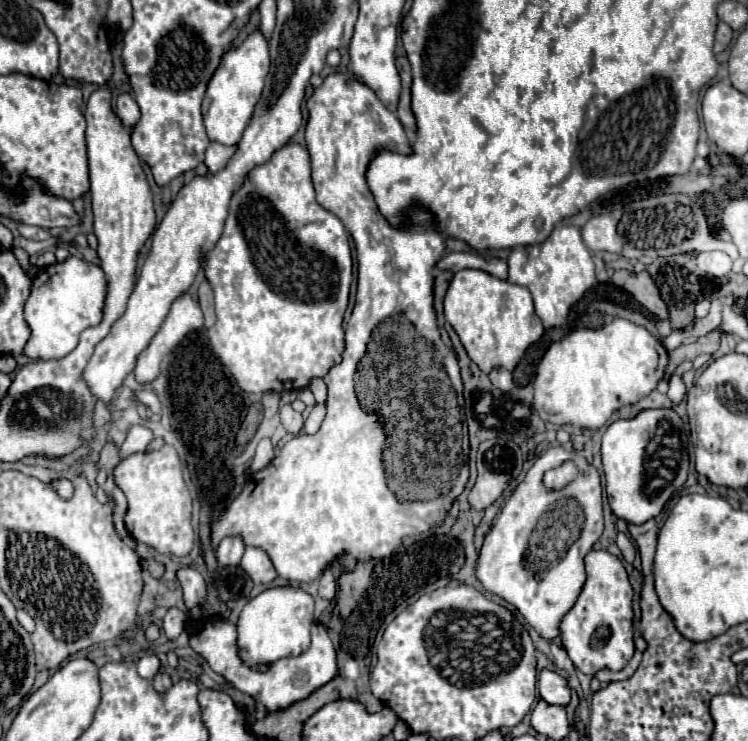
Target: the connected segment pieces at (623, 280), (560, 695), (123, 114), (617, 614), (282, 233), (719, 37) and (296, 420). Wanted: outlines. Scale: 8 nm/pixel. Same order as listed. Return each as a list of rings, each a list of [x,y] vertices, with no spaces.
[[[616,270],[612,282],[626,290],[628,294],[634,296],[636,302],[640,302],[650,314],[654,314],[656,318],[668,318],[668,308],[660,298],[660,292],[656,288],[656,284],[652,282],[648,272],[640,272],[640,274],[632,274],[626,270]]]
[[[544,668],[538,676],[538,692],[540,692],[540,698],[546,700],[548,704],[568,706],[570,702],[568,680],[562,674],[548,668]]]
[[[130,94],[118,98],[118,112],[116,112],[116,116],[124,122],[124,126],[130,126],[130,128],[140,120],[140,108],[138,108],[136,100]]]
[[[590,550],[584,558],[586,582],[574,606],[560,622],[562,644],[576,670],[596,674],[598,670],[622,670],[632,660],[634,646],[634,590],[622,562],[608,550]]]
[[[288,142],[280,150],[272,154],[272,158],[266,164],[260,164],[252,168],[242,186],[234,190],[230,206],[228,206],[228,218],[224,224],[224,232],[216,246],[212,248],[212,254],[200,262],[204,278],[210,282],[214,290],[214,302],[216,302],[216,324],[208,330],[210,348],[214,354],[224,362],[224,366],[230,370],[234,380],[244,392],[250,394],[264,394],[264,392],[284,392],[284,390],[300,390],[308,386],[308,382],[316,376],[324,376],[336,362],[340,362],[340,354],[344,350],[344,330],[342,330],[342,318],[348,306],[348,292],[352,282],[352,258],[350,258],[350,244],[348,244],[348,232],[342,226],[342,222],[326,212],[314,196],[314,186],[310,178],[310,154],[302,144]]]
[[[718,22],[716,28],[716,42],[714,42],[714,52],[720,54],[732,40],[732,28],[726,22]]]
[[[282,404],[280,406],[280,418],[282,418],[282,426],[290,432],[290,434],[298,434],[302,430],[302,414],[296,412],[290,404]]]

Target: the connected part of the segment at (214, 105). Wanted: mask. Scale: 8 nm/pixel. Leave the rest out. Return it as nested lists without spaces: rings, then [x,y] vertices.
[[[260,28],[252,30],[238,48],[222,56],[222,62],[218,70],[212,74],[204,96],[204,100],[210,100],[204,112],[204,126],[210,142],[220,142],[226,146],[240,142],[242,132],[246,130],[254,114],[256,102],[260,100],[260,90],[264,88],[264,78],[268,74],[268,68],[270,68],[268,40],[264,38]]]

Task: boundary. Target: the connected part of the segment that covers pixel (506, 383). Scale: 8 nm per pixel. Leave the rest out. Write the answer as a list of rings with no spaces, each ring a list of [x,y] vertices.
[[[494,368],[490,374],[490,380],[492,380],[492,384],[496,386],[496,388],[500,388],[500,390],[512,390],[512,386],[514,386],[514,382],[512,382],[512,374],[508,372],[508,370],[504,370],[504,368]]]

